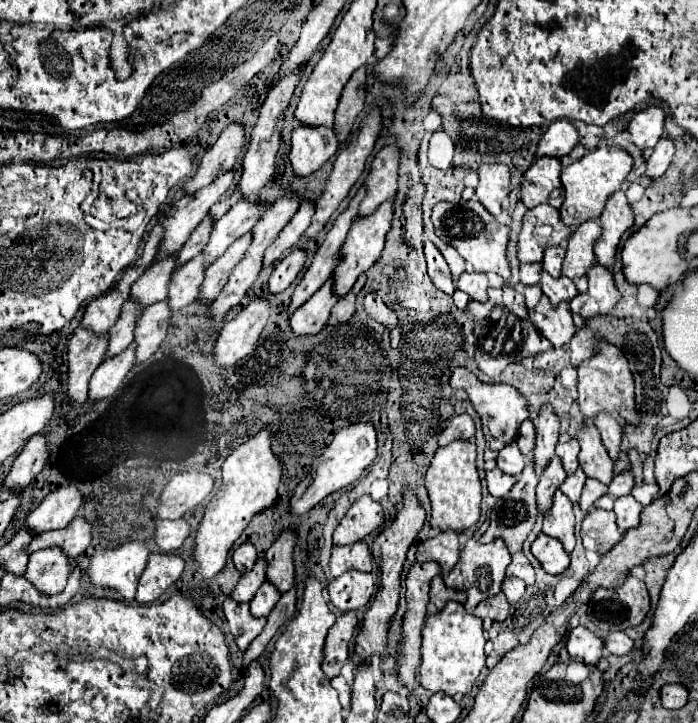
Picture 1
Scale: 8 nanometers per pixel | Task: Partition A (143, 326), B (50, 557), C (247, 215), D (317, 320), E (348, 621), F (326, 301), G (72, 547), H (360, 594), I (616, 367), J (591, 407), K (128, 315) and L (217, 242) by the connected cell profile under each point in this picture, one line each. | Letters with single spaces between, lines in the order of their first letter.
A
B
C L
D F
E
G
H
I J
K

